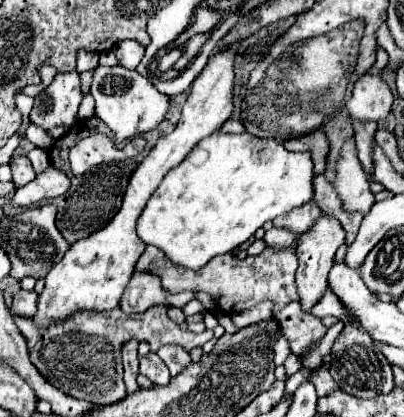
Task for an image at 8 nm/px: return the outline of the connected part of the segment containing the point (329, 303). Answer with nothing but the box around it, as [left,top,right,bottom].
[310,286,354,324]

